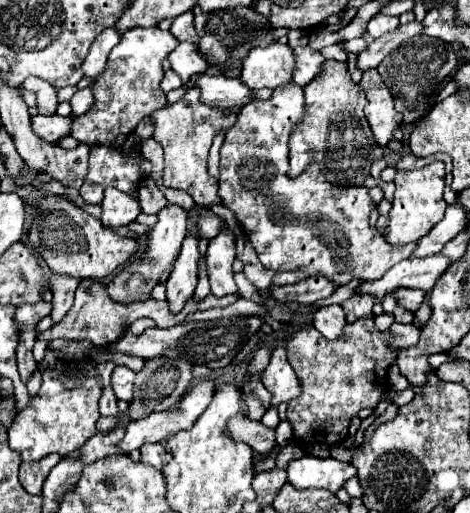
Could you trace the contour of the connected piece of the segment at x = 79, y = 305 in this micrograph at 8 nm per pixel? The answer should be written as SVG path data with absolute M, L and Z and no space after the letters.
M86 279L86 281L80 281L78 289L76 289L76 297L74 297L74 305L72 309L66 313L66 317L58 323L58 325L52 325L48 331L44 331L38 339L44 339L44 341L52 341L52 339L88 339L88 341L94 341L94 345L106 345L110 341L116 341L122 333L128 331L130 323L134 319L140 319L140 317L150 317L156 321L156 325L159 328L170 328L176 325L180 325L184 319L193 312L204 311L212 307L226 307L230 303L234 303L240 295L224 295L224 297L215 297L210 293L205 299L200 302L194 301L191 297L185 304L184 308L178 313L174 314L170 311L170 305L168 301L156 301L156 299L144 299L144 301L134 301L134 303L128 303L128 305L122 305L122 303L116 303L108 297L106 293L106 283L104 281L96 281L96 279Z

